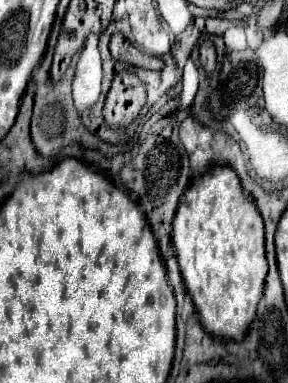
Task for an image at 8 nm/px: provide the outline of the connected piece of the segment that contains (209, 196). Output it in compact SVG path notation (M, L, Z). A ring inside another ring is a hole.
M214 164L214 168L202 172L198 178L190 182L186 188L180 208L174 216L174 232L172 244L180 264L182 280L186 290L194 302L196 312L200 314L202 326L216 338L222 340L242 340L250 322L254 320L254 312L258 300L264 292L264 278L268 272L266 256L264 256L264 222L254 204L254 200L242 194L242 184L238 174L226 164Z

